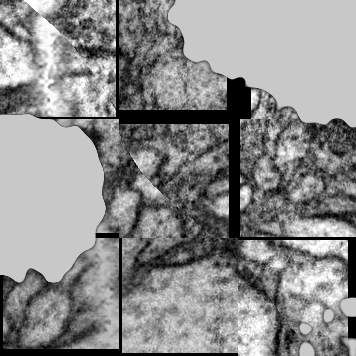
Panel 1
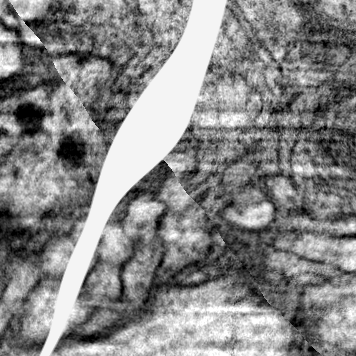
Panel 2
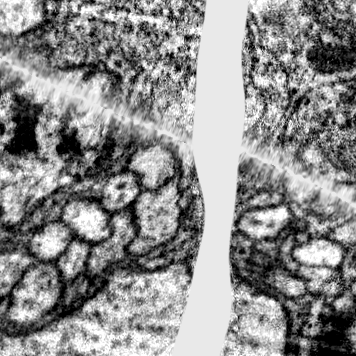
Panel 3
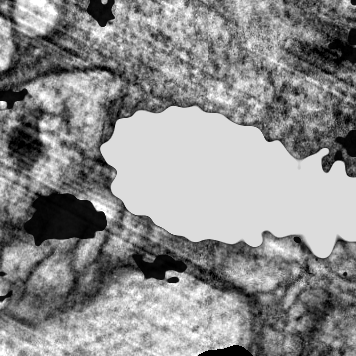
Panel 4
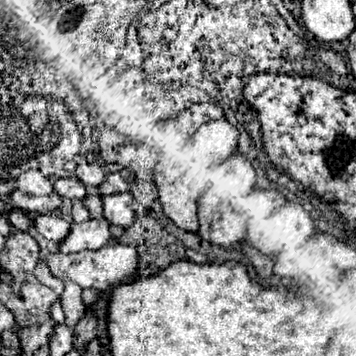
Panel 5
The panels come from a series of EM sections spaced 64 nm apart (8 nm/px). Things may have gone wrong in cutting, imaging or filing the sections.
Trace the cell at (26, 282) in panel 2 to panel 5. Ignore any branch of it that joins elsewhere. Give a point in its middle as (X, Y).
(333, 259)

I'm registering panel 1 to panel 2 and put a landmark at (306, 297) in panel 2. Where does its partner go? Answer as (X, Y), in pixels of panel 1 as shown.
(283, 286)

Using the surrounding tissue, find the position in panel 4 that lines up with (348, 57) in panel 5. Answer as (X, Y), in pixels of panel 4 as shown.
(12, 52)

